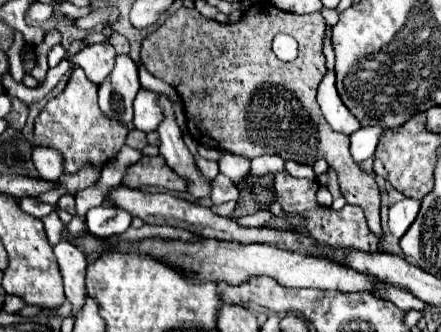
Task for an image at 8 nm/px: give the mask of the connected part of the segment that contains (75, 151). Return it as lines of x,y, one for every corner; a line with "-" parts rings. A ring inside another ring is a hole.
74,66
64,92
48,100
34,120
34,146
48,146
58,150
64,158
64,174
76,174
84,166
102,170
102,166
112,162
118,156
120,148
126,144
126,126
116,120
104,118
98,108
96,92
98,86
84,76
84,70
80,66

